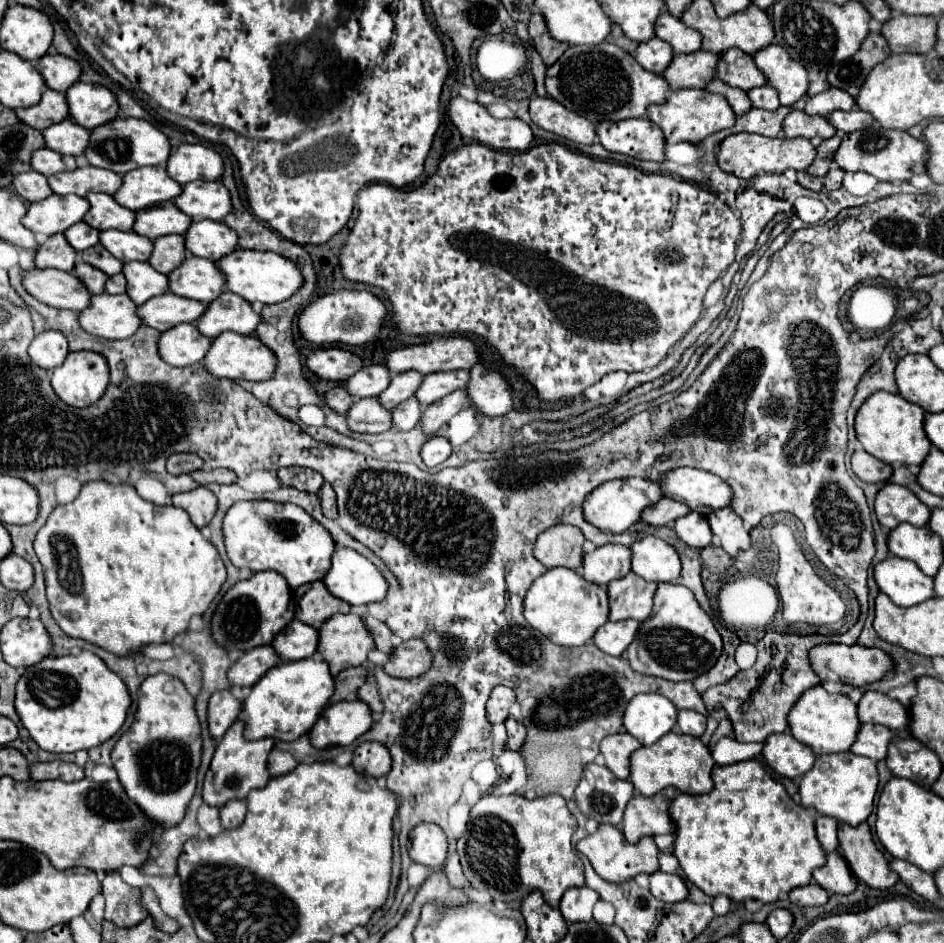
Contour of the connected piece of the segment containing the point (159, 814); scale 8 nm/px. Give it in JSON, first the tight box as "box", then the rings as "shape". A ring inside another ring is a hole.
{"box":[111,674,203,828],"shape":[[[169,674],[147,676],[147,680],[141,684],[141,692],[143,696],[139,700],[137,718],[115,744],[111,758],[129,798],[135,800],[145,810],[145,814],[151,816],[151,820],[155,820],[155,824],[167,828],[183,820],[185,810],[197,788],[197,770],[201,766],[201,754],[203,754],[201,724],[195,712],[195,698],[187,692],[185,684],[179,678]]]}

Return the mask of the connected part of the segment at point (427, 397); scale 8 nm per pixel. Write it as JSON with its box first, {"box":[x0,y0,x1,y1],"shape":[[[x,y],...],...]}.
{"box":[415,370,469,406],"shape":[[[455,370],[455,372],[437,372],[431,376],[425,376],[419,390],[415,392],[415,398],[421,406],[429,406],[437,402],[439,398],[461,390],[467,386],[469,372],[467,370]]]}

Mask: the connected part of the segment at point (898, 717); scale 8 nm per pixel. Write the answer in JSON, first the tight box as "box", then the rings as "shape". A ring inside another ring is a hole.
{"box":[859,692,907,730],"shape":[[[865,692],[859,702],[859,720],[883,724],[891,730],[903,730],[907,726],[907,710],[901,702],[881,692]]]}

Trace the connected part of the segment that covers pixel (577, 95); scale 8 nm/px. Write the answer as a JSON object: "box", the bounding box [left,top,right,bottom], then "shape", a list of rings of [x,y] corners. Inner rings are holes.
{"box":[545,42,669,124],"shape":[[[601,42],[595,46],[567,48],[565,54],[547,68],[545,90],[565,108],[599,124],[603,120],[643,118],[647,106],[665,102],[669,84],[663,76],[643,70],[625,50]]]}

